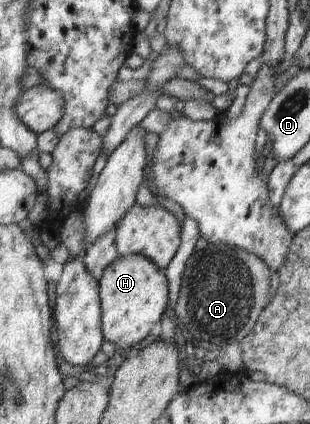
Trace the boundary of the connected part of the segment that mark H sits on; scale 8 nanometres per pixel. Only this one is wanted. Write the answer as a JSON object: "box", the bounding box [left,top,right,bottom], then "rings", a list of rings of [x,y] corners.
{"box":[99,255,169,349],"rings":[[[142,255],[119,256],[106,271],[103,279],[99,281],[99,295],[102,309],[101,327],[102,334],[106,341],[113,343],[116,349],[127,349],[135,345],[140,345],[144,339],[150,335],[154,324],[162,321],[162,317],[167,311],[167,301],[169,299],[169,283],[163,271],[146,257]]]}

